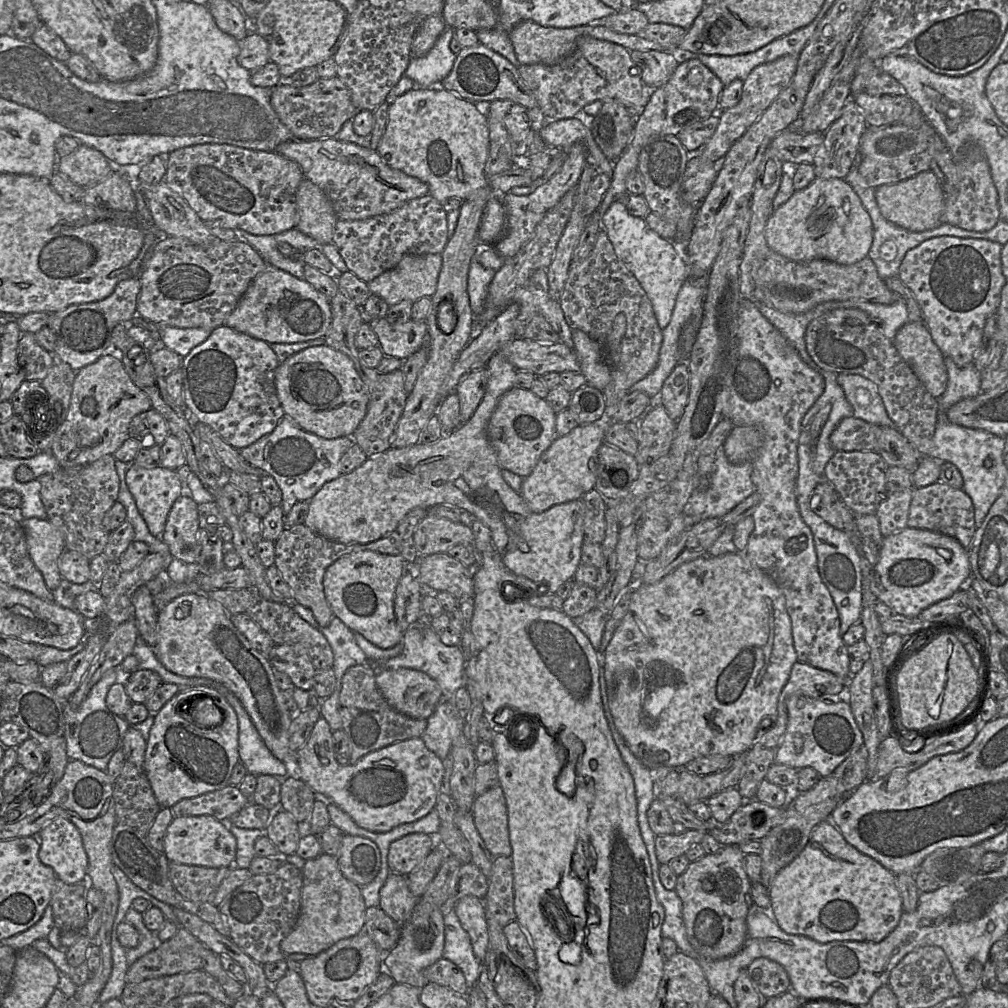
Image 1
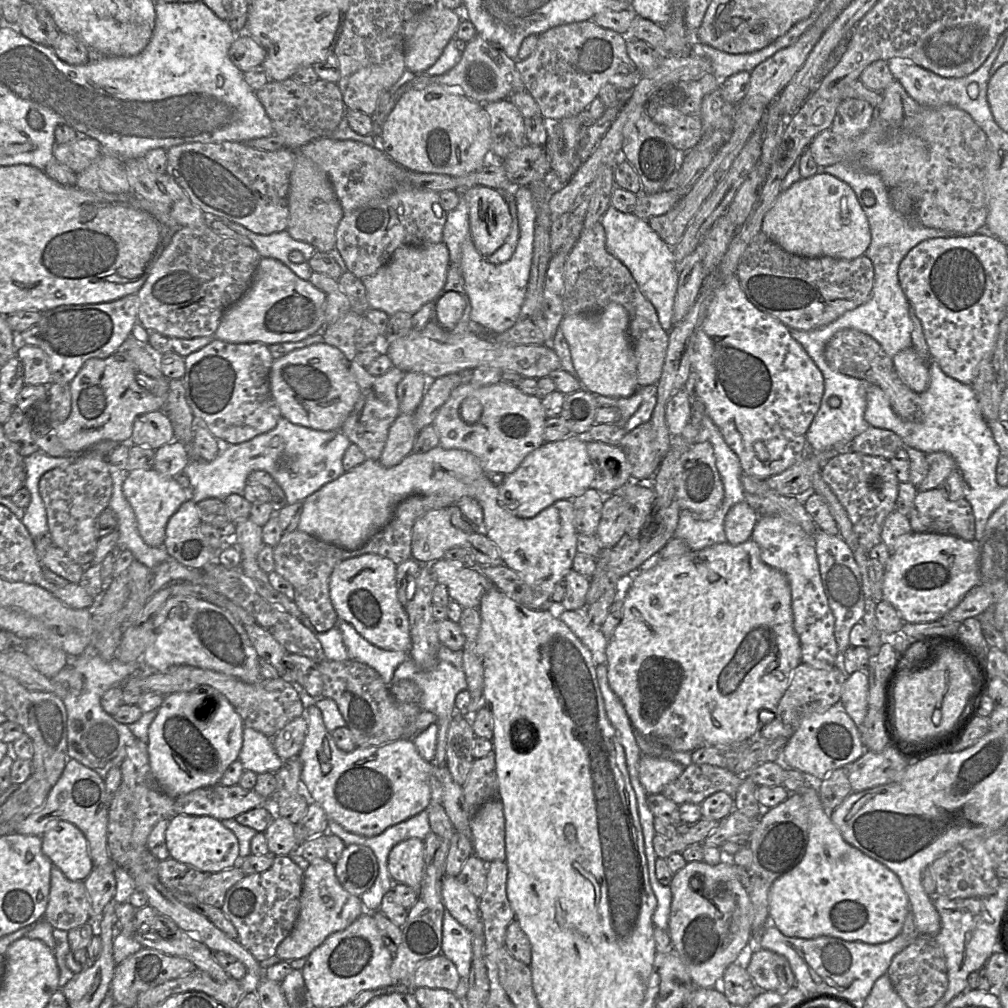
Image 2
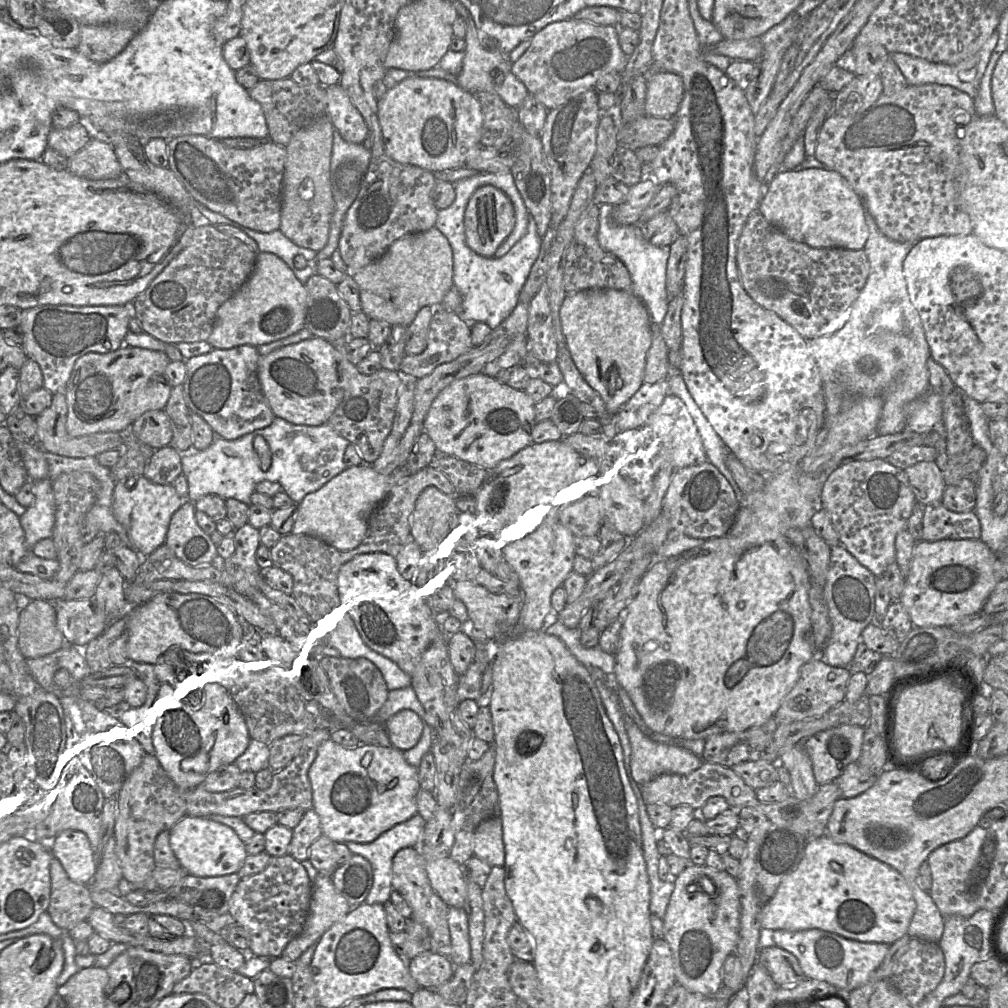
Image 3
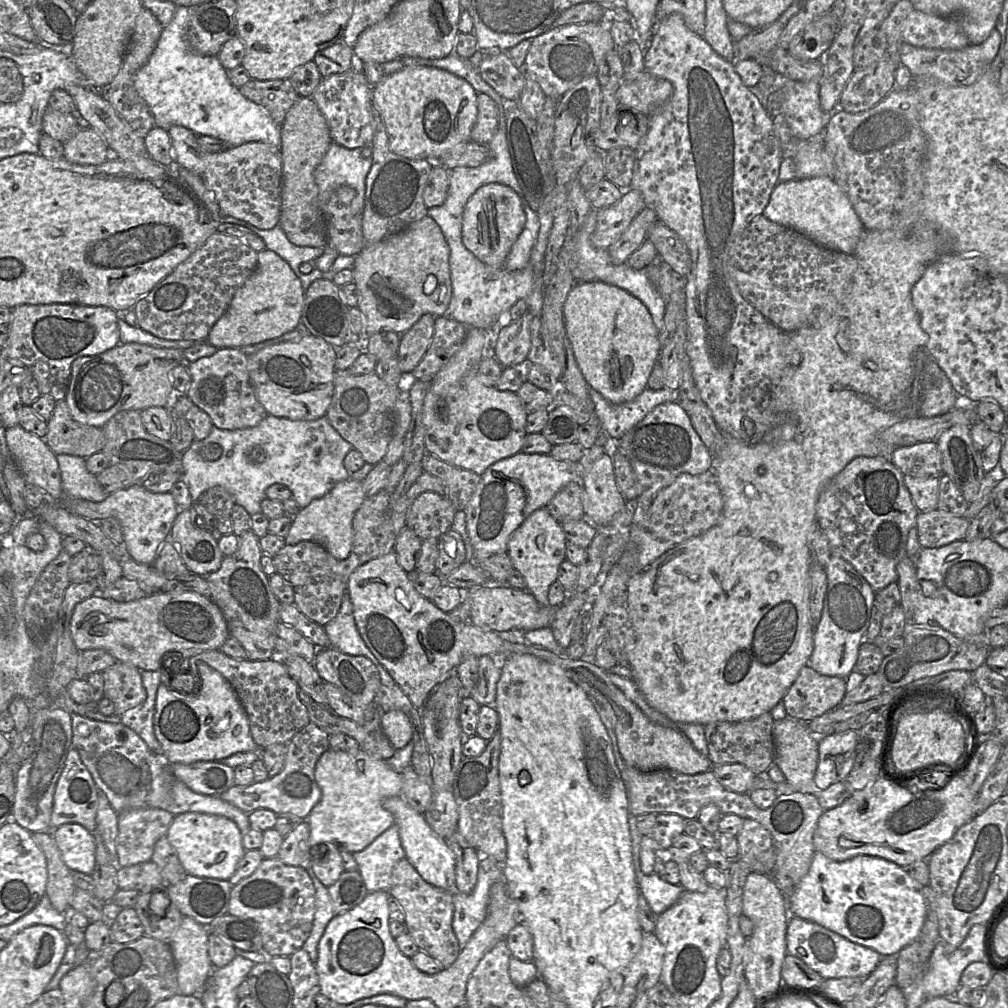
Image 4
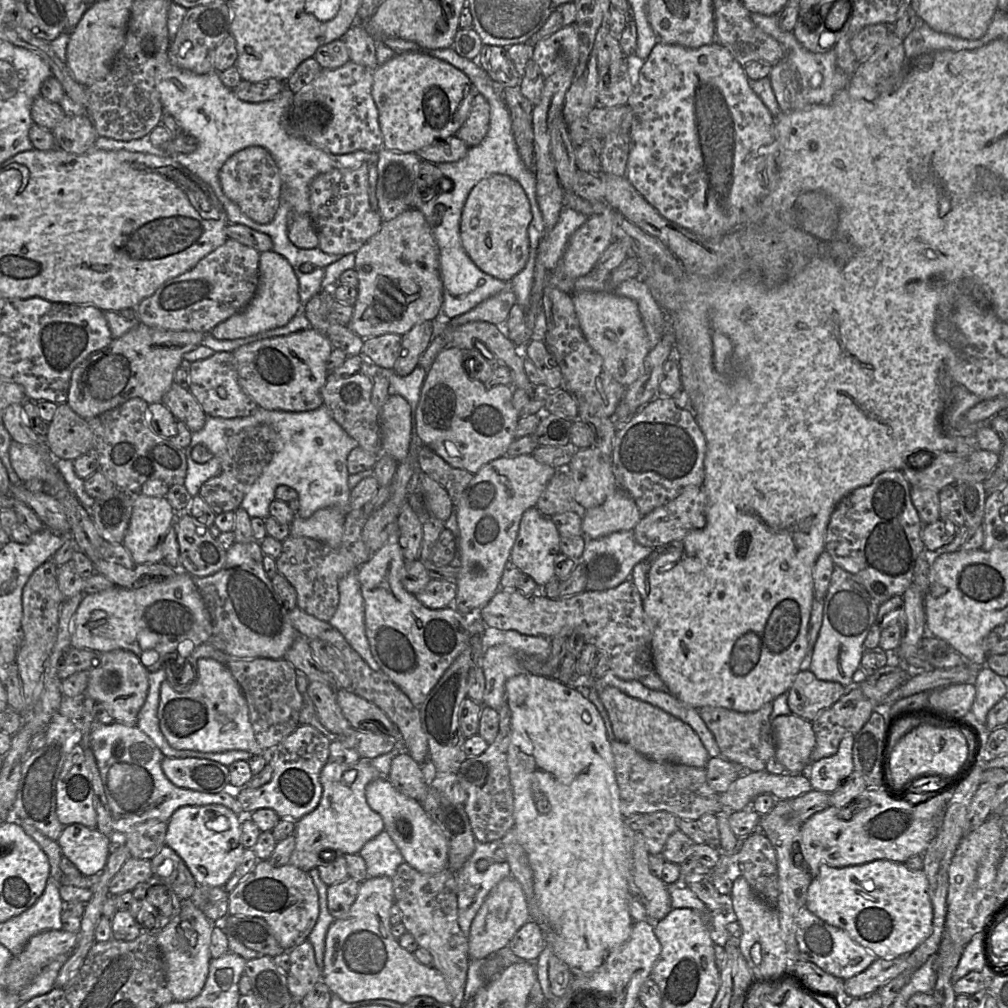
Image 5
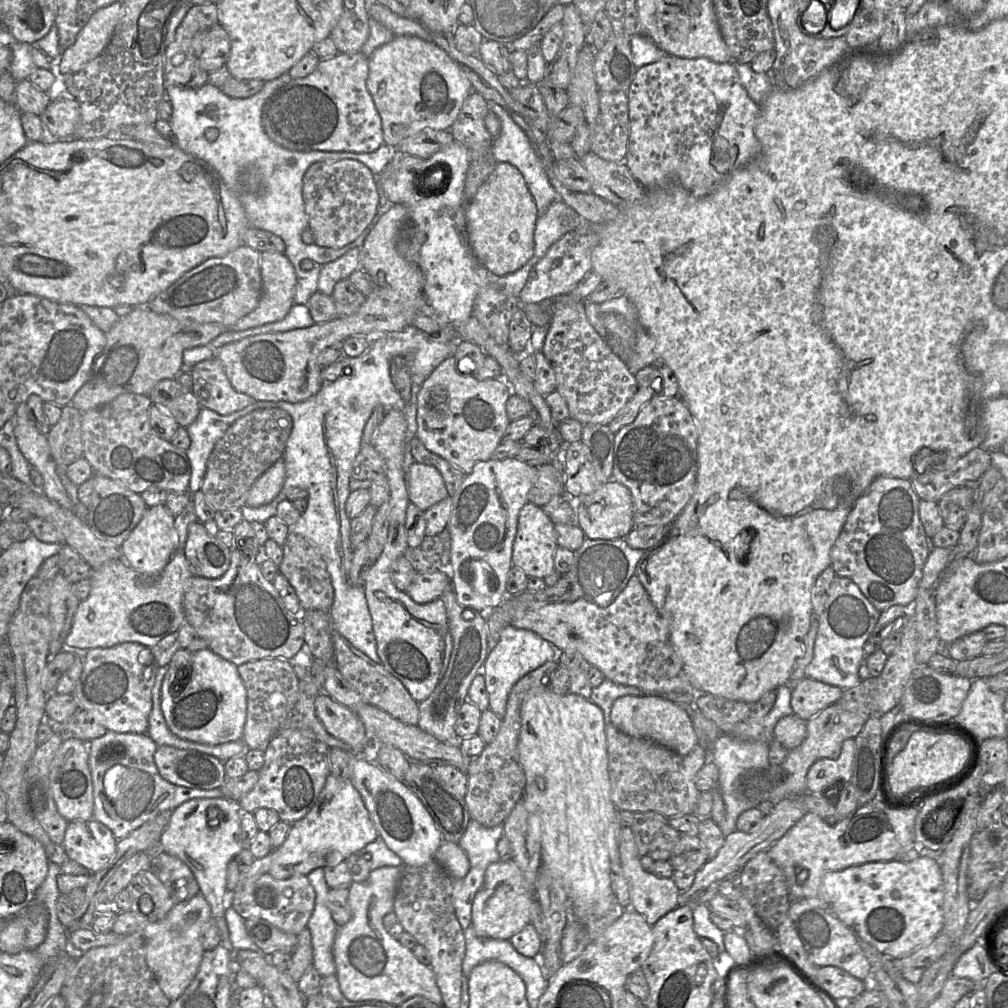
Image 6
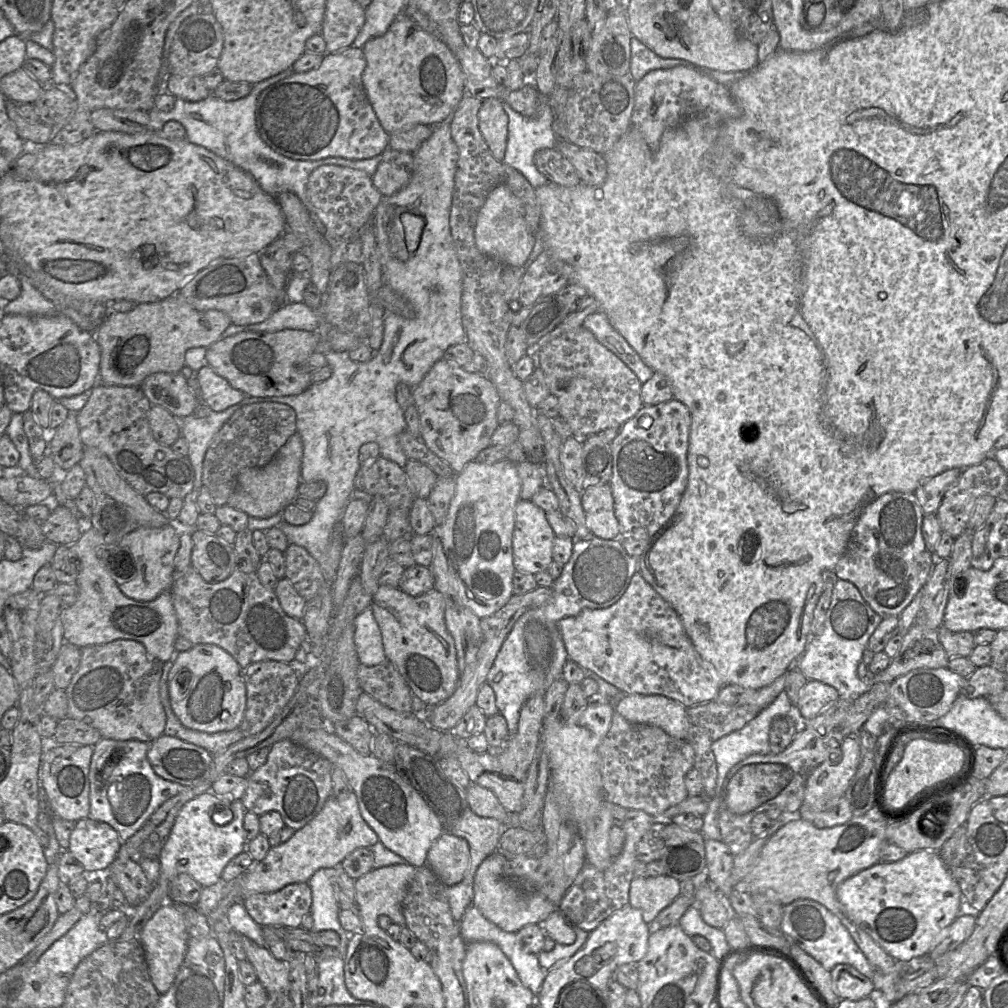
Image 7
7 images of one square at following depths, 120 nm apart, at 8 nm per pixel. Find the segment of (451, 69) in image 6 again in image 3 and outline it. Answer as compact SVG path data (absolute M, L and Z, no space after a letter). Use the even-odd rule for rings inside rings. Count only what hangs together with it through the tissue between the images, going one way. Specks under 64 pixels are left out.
M409 76L387 89L377 103L385 151L397 162L440 172L464 166L481 147L483 116L477 95L464 90L456 82Z

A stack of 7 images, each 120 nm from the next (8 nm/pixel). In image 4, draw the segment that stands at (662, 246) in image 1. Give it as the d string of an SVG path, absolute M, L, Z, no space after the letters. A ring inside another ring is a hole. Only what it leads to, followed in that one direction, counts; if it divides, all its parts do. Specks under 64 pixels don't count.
M592 209L575 238L571 248L570 272L575 282L593 282L600 281L606 284L620 287L636 298L638 298L648 309L653 322L661 333L664 330L665 302L660 294L653 287L646 268L635 270L627 263L615 265L612 263L608 249L596 248L591 241L591 236L595 231L597 224L596 211Z

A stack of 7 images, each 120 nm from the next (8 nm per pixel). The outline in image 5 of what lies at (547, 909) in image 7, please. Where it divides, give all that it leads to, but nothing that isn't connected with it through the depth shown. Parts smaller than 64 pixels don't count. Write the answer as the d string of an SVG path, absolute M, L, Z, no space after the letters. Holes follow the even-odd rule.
M512 876L503 879L486 897L472 921L468 937L470 959L488 959L505 949L516 932L529 920L528 904L520 883Z

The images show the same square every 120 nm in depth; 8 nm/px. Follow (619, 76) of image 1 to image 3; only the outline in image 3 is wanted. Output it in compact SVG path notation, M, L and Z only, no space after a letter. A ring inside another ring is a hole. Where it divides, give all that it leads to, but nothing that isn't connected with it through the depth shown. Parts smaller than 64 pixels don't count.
M571 18L553 22L530 38L530 46L512 63L511 72L549 111L571 96L594 88L603 75L622 73L627 56L619 45L618 30L618 26L596 25Z

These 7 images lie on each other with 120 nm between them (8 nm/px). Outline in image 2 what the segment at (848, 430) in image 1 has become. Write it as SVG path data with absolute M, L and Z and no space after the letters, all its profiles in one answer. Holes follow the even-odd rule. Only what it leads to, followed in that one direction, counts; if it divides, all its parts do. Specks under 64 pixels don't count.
M869 426L860 435L854 437L848 445L853 452L890 460L896 457L904 444L903 440L894 432Z

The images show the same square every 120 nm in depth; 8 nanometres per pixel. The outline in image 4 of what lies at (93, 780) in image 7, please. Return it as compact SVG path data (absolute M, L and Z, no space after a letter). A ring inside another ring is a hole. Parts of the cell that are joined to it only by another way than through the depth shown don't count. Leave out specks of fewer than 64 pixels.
M66 692L51 706L64 708L71 713L72 746L78 751L96 787L105 794L117 814L135 808L159 808L174 816L185 812L221 815L235 822L242 833L251 828L248 815L222 800L220 796L195 793L179 780L172 787L164 786L162 772L168 767L168 763L163 755L153 752L131 728L122 723L108 723L85 717L85 713L99 711L98 708L82 706Z

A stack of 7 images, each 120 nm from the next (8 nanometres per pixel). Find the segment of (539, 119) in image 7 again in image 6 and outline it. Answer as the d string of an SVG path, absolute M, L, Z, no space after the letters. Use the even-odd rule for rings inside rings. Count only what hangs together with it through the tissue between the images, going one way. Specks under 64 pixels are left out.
M488 103L488 110L492 111L501 122L500 134L493 139L491 144L491 152L495 161L497 163L509 163L520 171L535 202L538 216L540 214L543 215L557 198L557 194L548 179L543 162L535 152L525 132L513 121L511 115L504 108L496 103Z

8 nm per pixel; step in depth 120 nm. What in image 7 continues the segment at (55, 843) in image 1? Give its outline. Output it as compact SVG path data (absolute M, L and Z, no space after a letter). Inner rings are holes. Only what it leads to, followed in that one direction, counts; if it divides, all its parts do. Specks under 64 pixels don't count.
M87 817L75 823L68 851L88 873L106 870L117 857L120 845L119 834L111 825Z

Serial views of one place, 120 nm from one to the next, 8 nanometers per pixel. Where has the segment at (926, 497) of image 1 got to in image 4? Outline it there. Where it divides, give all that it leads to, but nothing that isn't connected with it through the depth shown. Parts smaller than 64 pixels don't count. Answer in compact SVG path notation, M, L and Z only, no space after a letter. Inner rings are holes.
M938 508L919 512L916 519L919 543L922 548L938 548L965 540L969 521Z

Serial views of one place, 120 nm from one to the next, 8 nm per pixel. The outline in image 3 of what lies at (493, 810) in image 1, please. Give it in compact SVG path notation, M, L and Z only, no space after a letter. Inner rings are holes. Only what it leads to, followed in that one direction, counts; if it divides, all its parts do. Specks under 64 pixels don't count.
M500 816L483 821L473 838L473 854L490 866L505 865L502 821Z

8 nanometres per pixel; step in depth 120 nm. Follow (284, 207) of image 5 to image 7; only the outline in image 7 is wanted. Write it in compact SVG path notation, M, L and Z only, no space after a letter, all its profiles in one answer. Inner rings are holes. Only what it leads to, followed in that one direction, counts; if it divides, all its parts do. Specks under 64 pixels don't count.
M293 70L279 73L273 77L253 85L251 92L244 98L234 101L224 101L210 94L206 99L198 102L189 102L176 98L174 107L170 112L162 112L155 107L148 111L153 131L160 132L162 126L168 121L177 121L186 130L186 140L202 146L219 157L231 162L235 166L253 176L261 189L277 197L283 192L294 193L307 209L309 216L322 234L325 227L317 217L315 210L306 194L308 178L312 171L322 165L337 165L365 172L370 177L375 173L381 154L368 159L353 160L341 157L327 157L319 160L295 160L285 157L272 150L260 137L256 126L256 104L261 92L272 84L285 79L293 74Z

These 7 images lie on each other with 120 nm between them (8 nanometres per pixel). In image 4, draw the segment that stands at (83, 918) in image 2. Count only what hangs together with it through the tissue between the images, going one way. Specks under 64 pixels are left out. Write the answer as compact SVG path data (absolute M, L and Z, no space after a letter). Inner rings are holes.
M33 832L32 838L46 858L46 896L57 911L64 913L71 907L72 896L77 888L72 870L64 863L51 833Z

